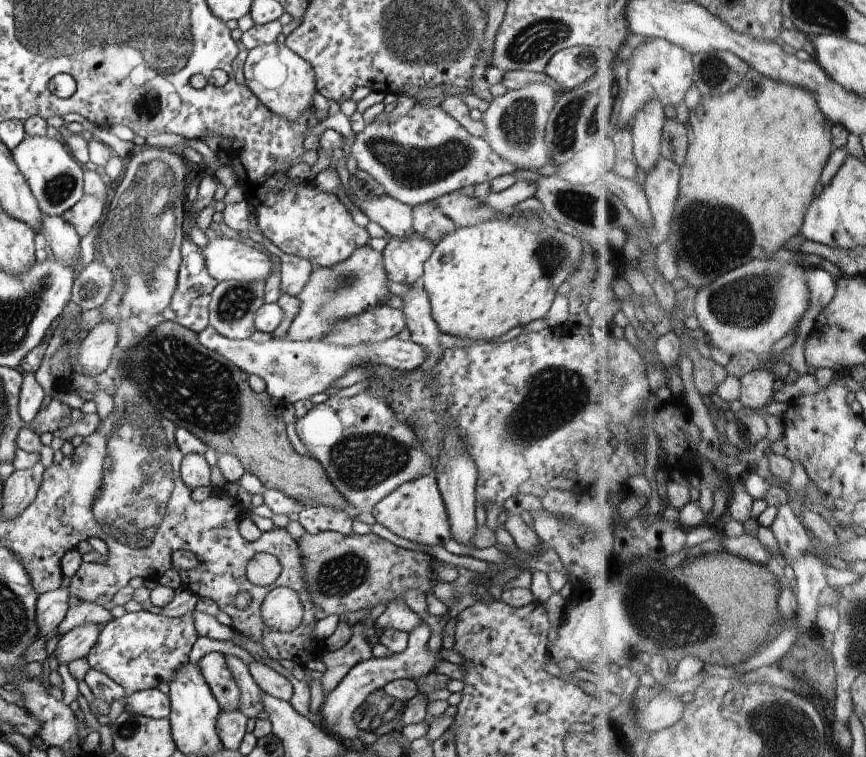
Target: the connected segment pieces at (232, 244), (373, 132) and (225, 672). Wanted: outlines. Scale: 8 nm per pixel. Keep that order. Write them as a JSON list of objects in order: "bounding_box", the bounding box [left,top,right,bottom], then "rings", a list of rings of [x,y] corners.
[{"bounding_box":[201,237,274,282],"rings":[[[217,237],[201,248],[206,268],[218,282],[227,280],[264,281],[274,264],[268,254],[239,239]]]},{"bounding_box":[346,98,517,207],"rings":[[[415,98],[415,105],[412,107],[412,110],[401,116],[399,119],[392,121],[391,123],[376,123],[372,122],[366,125],[366,128],[359,132],[355,136],[354,142],[352,145],[346,148],[347,154],[354,156],[354,160],[356,160],[356,164],[358,169],[362,169],[364,172],[367,172],[370,176],[373,176],[384,188],[386,194],[390,197],[399,200],[400,202],[409,204],[411,207],[415,207],[416,205],[421,205],[430,201],[435,201],[439,196],[457,191],[463,186],[472,186],[472,184],[480,184],[481,182],[491,182],[494,178],[498,178],[498,176],[502,176],[503,174],[511,174],[515,170],[517,170],[517,166],[505,161],[482,137],[472,136],[464,126],[462,126],[456,119],[452,116],[444,112],[442,108],[439,107],[431,107],[426,108],[423,106],[424,100],[417,101]]]},{"bounding_box":[198,653,241,713],"rings":[[[210,653],[200,660],[198,668],[221,710],[228,713],[238,710],[241,690],[228,668],[225,656],[222,653]]]}]

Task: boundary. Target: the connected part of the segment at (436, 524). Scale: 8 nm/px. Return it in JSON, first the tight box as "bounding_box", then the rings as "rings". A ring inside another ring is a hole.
{"bounding_box":[371,474,451,544],"rings":[[[434,474],[401,484],[371,510],[376,522],[410,542],[442,544],[451,534],[449,516]]]}

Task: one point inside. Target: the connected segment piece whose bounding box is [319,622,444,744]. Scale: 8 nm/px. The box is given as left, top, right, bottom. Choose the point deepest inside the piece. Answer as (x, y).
(364, 678)

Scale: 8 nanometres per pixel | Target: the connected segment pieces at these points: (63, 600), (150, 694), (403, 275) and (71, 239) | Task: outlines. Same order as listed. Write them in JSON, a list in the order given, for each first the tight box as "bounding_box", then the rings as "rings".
[{"bounding_box":[36,586,70,638],"rings":[[[60,586],[56,590],[38,594],[36,605],[38,638],[50,634],[64,620],[70,607],[68,588]]]},{"bounding_box":[124,687,171,719],"rings":[[[157,687],[133,692],[124,700],[125,711],[149,719],[168,719],[171,713],[171,700]]]},{"bounding_box":[383,234,434,286],"rings":[[[416,234],[404,239],[387,238],[387,245],[383,250],[383,265],[389,280],[406,286],[419,282],[424,263],[434,247],[431,240]]]},{"bounding_box":[39,214,81,266],"rings":[[[42,214],[39,230],[46,240],[48,251],[65,265],[78,266],[76,252],[81,238],[72,224],[58,215]]]}]

